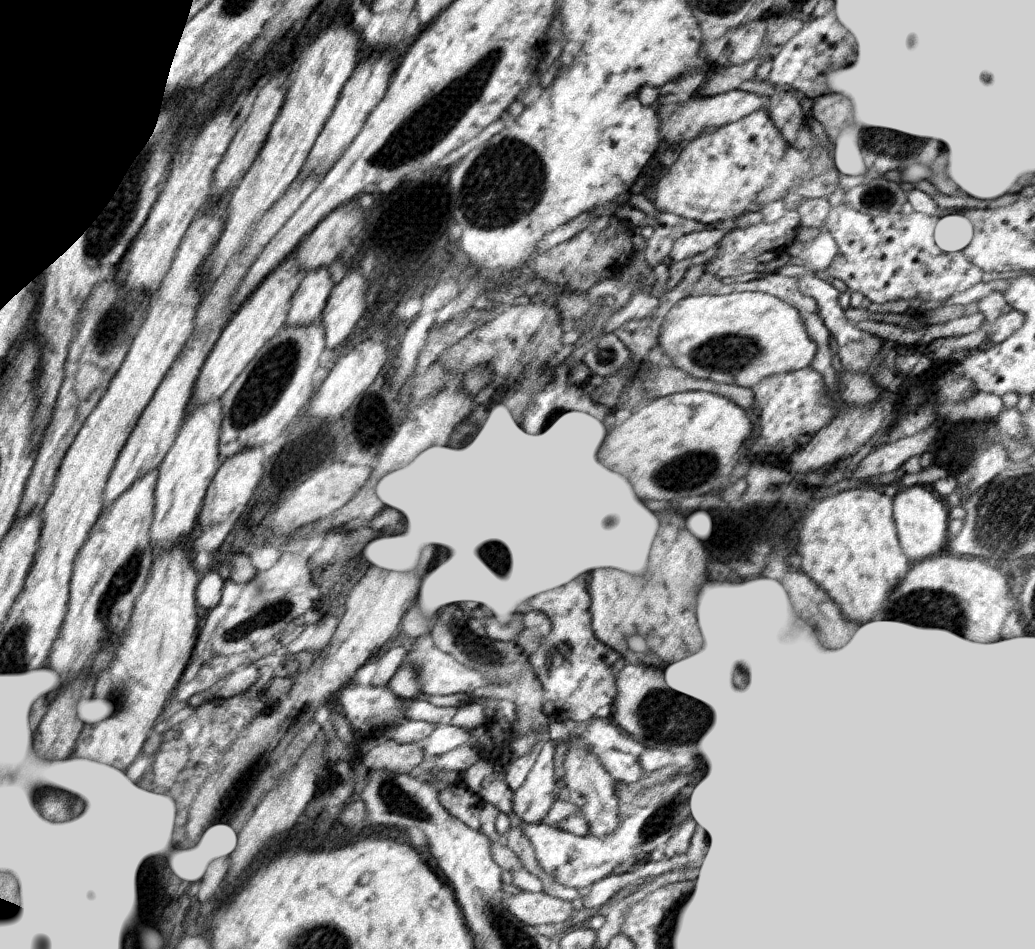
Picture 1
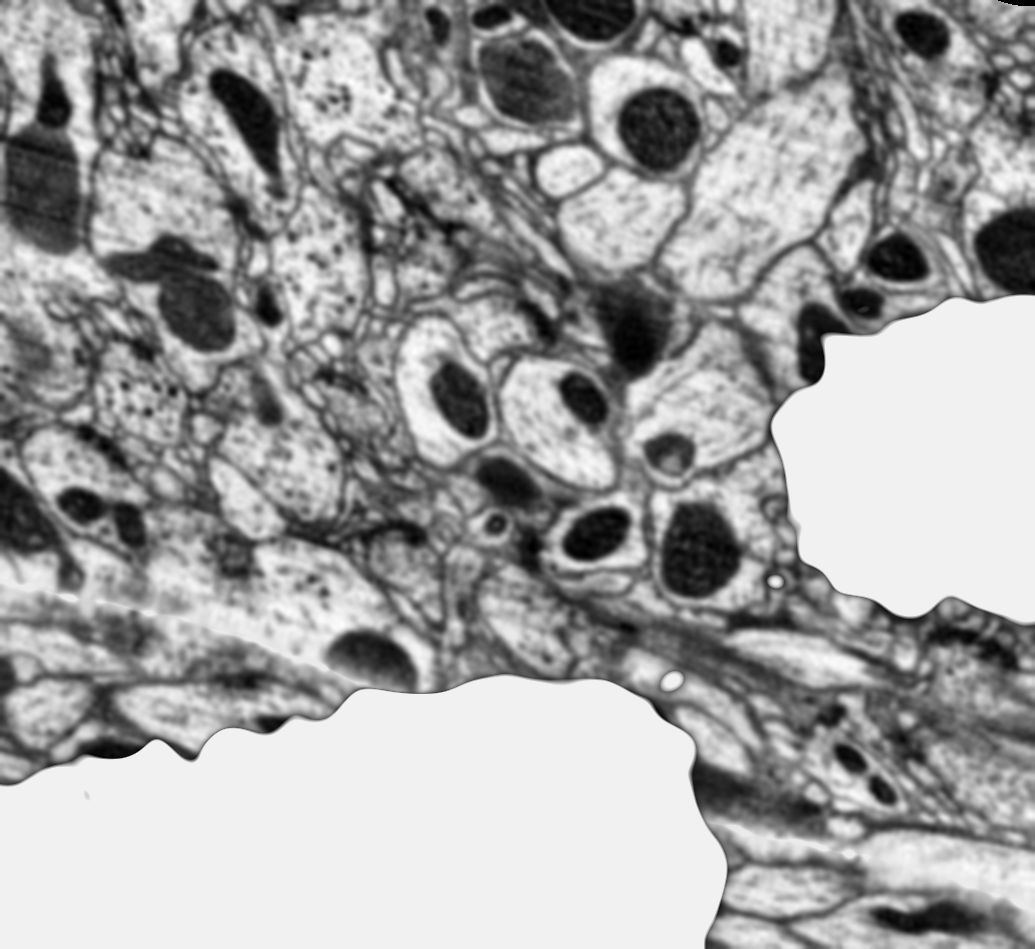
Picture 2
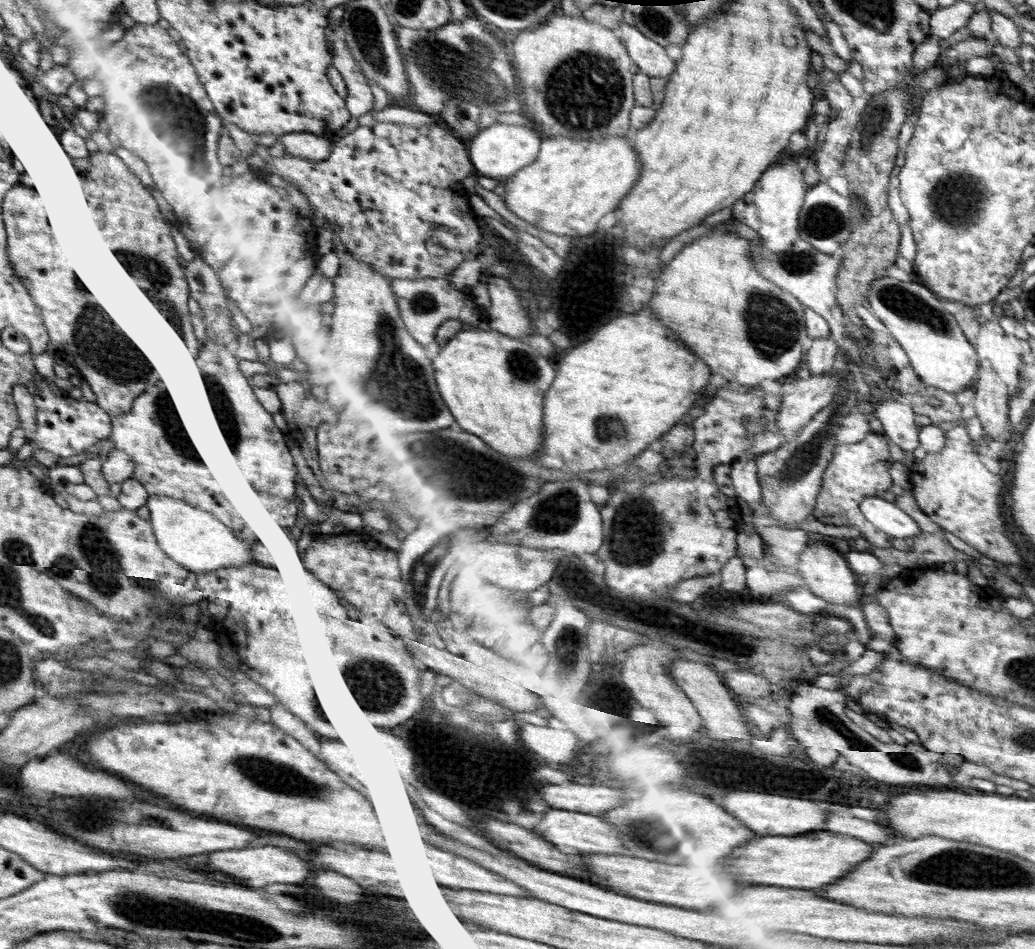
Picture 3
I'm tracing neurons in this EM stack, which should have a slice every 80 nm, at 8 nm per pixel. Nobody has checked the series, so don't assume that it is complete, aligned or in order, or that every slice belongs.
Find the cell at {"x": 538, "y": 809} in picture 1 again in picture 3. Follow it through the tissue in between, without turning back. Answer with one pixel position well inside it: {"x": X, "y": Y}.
{"x": 899, "y": 423}

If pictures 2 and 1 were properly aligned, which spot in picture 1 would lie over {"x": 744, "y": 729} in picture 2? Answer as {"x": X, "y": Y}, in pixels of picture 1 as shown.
{"x": 333, "y": 524}

